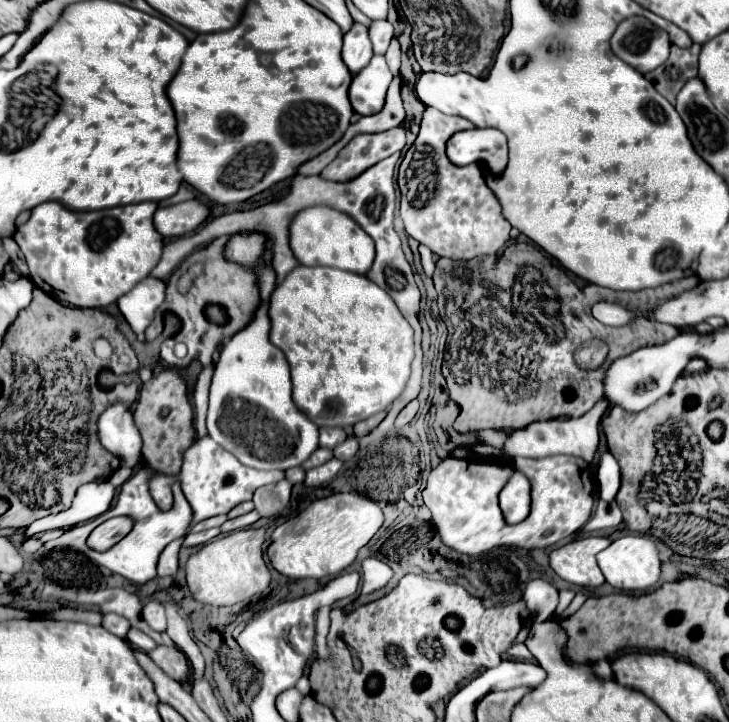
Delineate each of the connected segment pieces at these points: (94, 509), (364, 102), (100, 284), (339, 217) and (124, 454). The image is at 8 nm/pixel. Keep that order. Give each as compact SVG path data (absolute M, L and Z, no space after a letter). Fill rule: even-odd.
M109 481L85 483L79 487L73 499L73 505L69 509L33 521L25 529L25 537L31 537L41 531L49 531L49 529L69 529L69 527L75 527L77 523L85 523L93 517L99 517L111 507L113 497L115 497L115 487Z
M375 55L361 73L355 73L349 85L349 101L355 113L373 115L379 113L385 103L385 93L391 83L391 73L381 55Z
M47 201L43 205L37 205L31 211L29 221L17 227L13 239L21 247L31 271L31 281L39 289L43 289L49 297L57 299L59 303L65 303L71 307L99 309L115 303L133 285L145 279L151 273L151 269L157 265L163 249L163 235L159 235L159 231L153 225L155 209L157 209L157 203L147 201L147 203L123 205L115 209L69 211L57 201Z
M311 205L299 213L289 223L289 245L303 265L325 265L339 267L343 271L353 271L365 275L375 259L373 239L343 211L337 211L327 205Z
M111 405L99 419L99 439L105 449L109 449L125 467L135 467L141 455L141 435L133 421L133 413L121 405Z

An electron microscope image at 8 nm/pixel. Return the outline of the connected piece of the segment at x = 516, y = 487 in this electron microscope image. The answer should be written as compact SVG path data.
M517 469L509 477L509 483L501 489L499 505L501 505L503 517L509 525L511 523L521 523L529 515L529 505L531 505L529 489L531 489L529 479Z

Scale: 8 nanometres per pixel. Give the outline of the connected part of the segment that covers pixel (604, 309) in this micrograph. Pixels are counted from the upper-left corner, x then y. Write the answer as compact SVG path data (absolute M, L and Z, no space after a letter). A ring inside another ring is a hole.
M595 303L593 305L593 317L599 319L601 323L605 325L613 325L613 327L621 327L621 325L627 325L635 319L635 313L617 305L617 303Z

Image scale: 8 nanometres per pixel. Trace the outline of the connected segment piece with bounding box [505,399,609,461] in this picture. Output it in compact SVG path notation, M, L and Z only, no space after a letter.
M601 399L589 413L579 419L551 419L551 421L537 421L527 425L525 429L517 429L511 433L509 441L505 443L505 453L513 457L547 457L547 455L575 455L585 461L591 461L599 447L599 421L607 411L607 401Z

